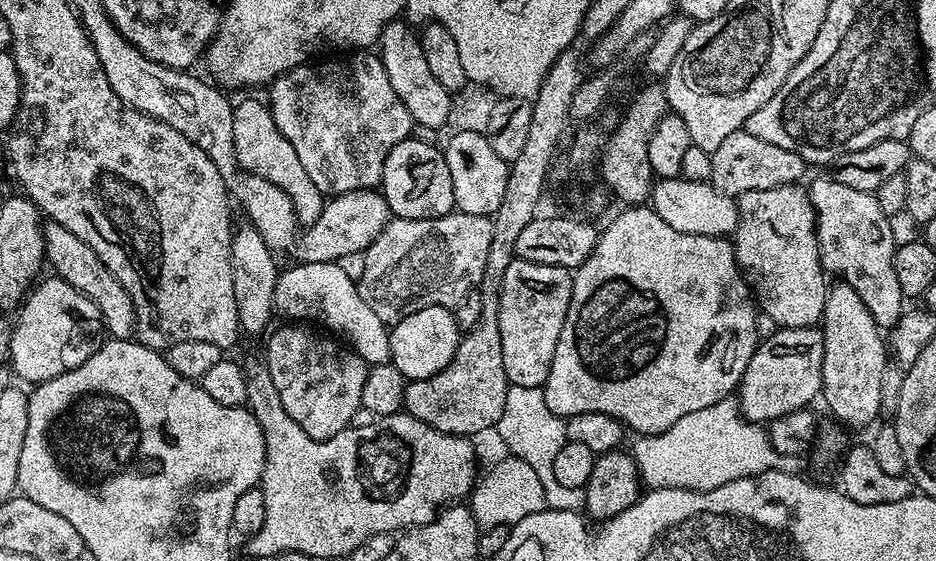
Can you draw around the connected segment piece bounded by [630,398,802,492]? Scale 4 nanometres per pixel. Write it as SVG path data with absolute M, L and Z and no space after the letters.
M729 398L720 400L714 406L706 406L706 410L694 410L694 414L686 414L678 418L670 430L662 430L662 434L653 436L641 435L640 440L630 455L636 459L641 481L649 489L653 488L685 488L691 492L709 492L718 486L726 486L726 482L734 482L738 478L757 476L763 472L794 472L801 471L801 457L778 454L774 446L770 446L767 431L761 425L747 420L740 412L739 403Z

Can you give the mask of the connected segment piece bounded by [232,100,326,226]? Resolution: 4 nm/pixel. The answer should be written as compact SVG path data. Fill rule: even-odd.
M244 100L233 107L234 114L234 150L238 154L238 162L244 167L245 172L253 172L270 182L274 182L294 202L297 213L300 217L301 225L307 226L315 223L322 214L326 203L325 193L318 190L318 186L306 174L306 169L302 167L302 162L286 142L282 130L272 117L271 107L260 100Z

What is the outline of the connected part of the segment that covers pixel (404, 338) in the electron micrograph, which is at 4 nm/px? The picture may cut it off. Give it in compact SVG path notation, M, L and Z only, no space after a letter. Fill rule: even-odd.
M426 306L426 310L418 310L414 314L406 314L402 322L391 325L388 337L390 338L390 361L398 370L402 370L405 381L421 380L438 374L438 370L445 368L454 358L460 345L462 331L456 324L453 309L442 306Z

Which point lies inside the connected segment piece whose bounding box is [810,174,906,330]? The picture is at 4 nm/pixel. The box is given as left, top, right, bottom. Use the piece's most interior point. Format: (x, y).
(856, 244)

